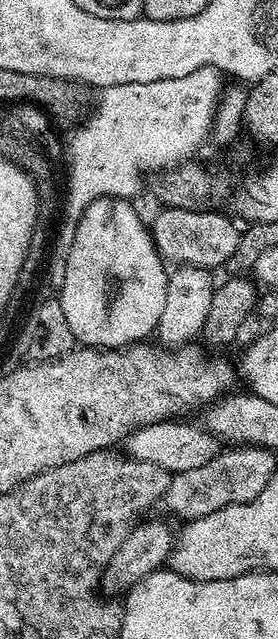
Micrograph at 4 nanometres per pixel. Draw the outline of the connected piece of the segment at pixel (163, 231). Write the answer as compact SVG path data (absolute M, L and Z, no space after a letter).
M197 209L158 210L155 222L150 222L151 238L155 240L157 251L164 262L172 266L192 265L202 269L214 270L224 266L228 259L237 253L240 243L240 228L233 225L232 218L227 219L219 211L200 211Z

